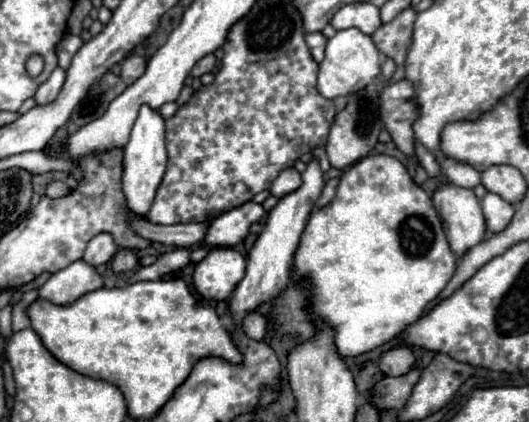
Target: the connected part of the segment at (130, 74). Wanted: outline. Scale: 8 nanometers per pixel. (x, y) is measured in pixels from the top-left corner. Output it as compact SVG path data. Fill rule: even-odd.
M130 54L124 62L122 62L122 70L120 70L120 78L126 82L126 86L134 84L146 70L146 60L142 56Z

